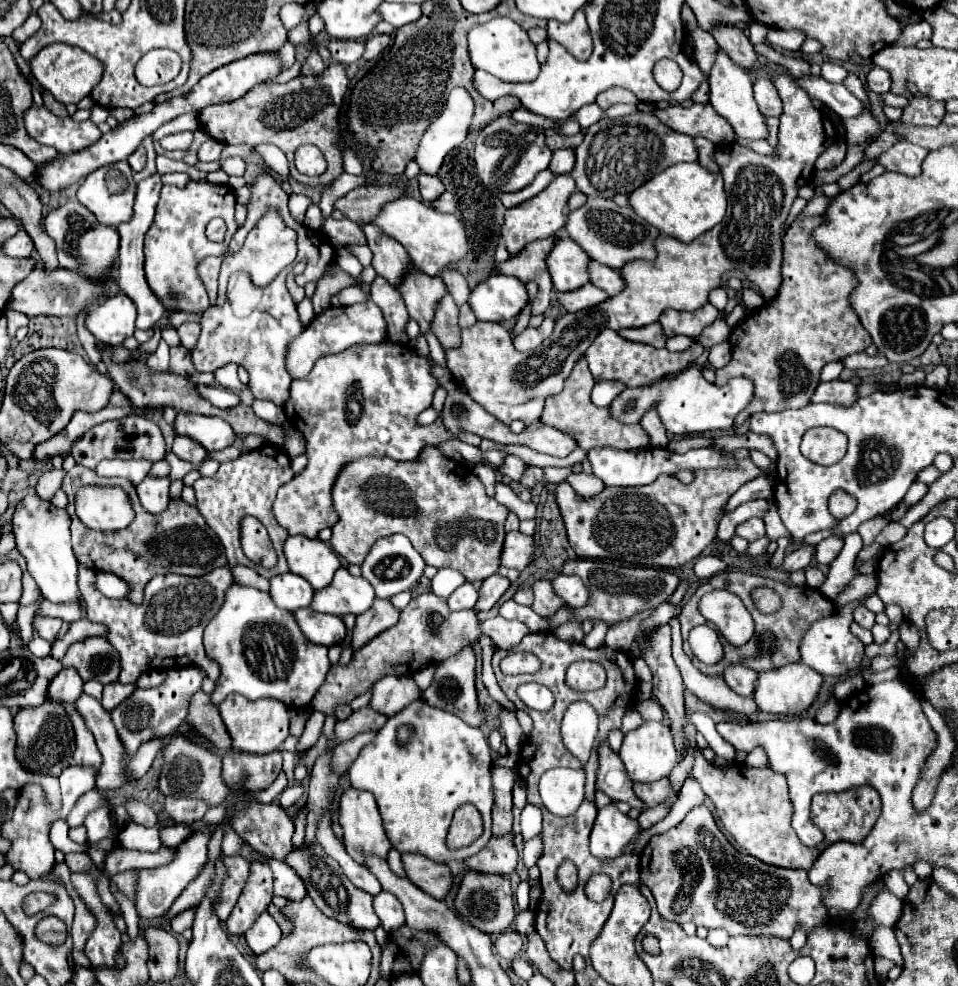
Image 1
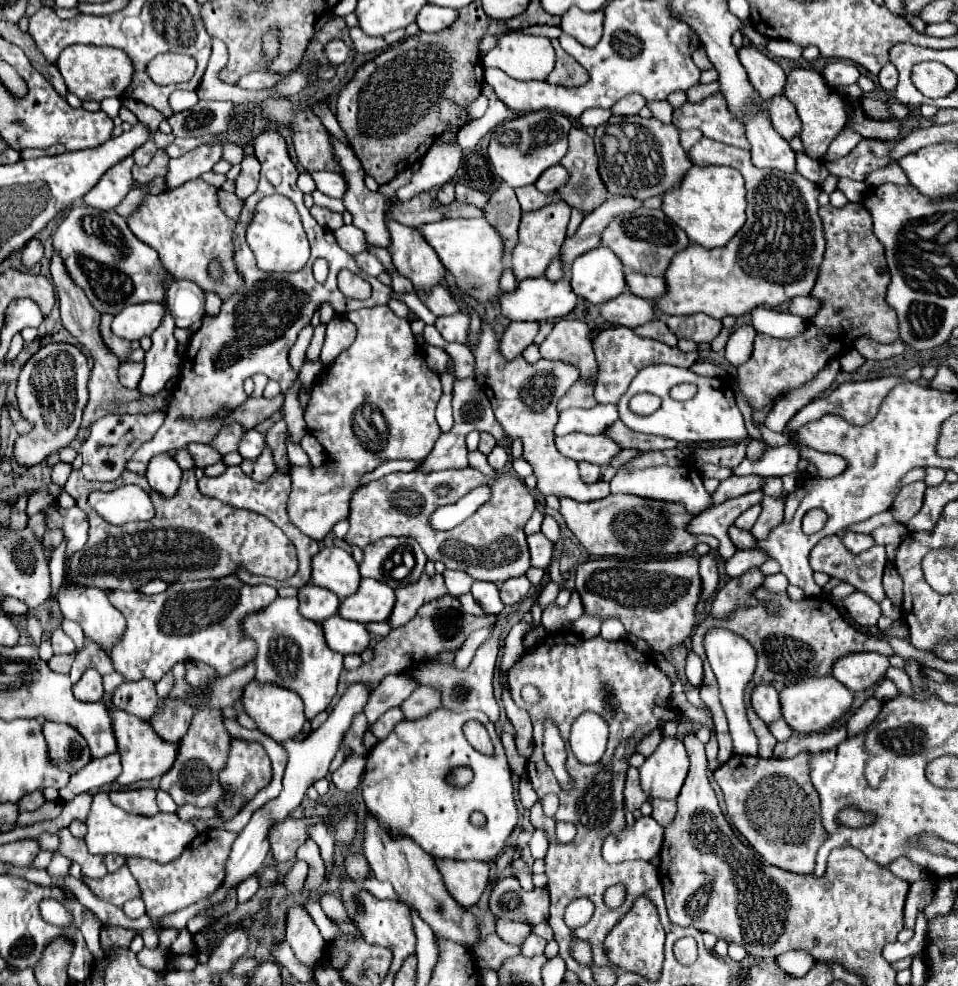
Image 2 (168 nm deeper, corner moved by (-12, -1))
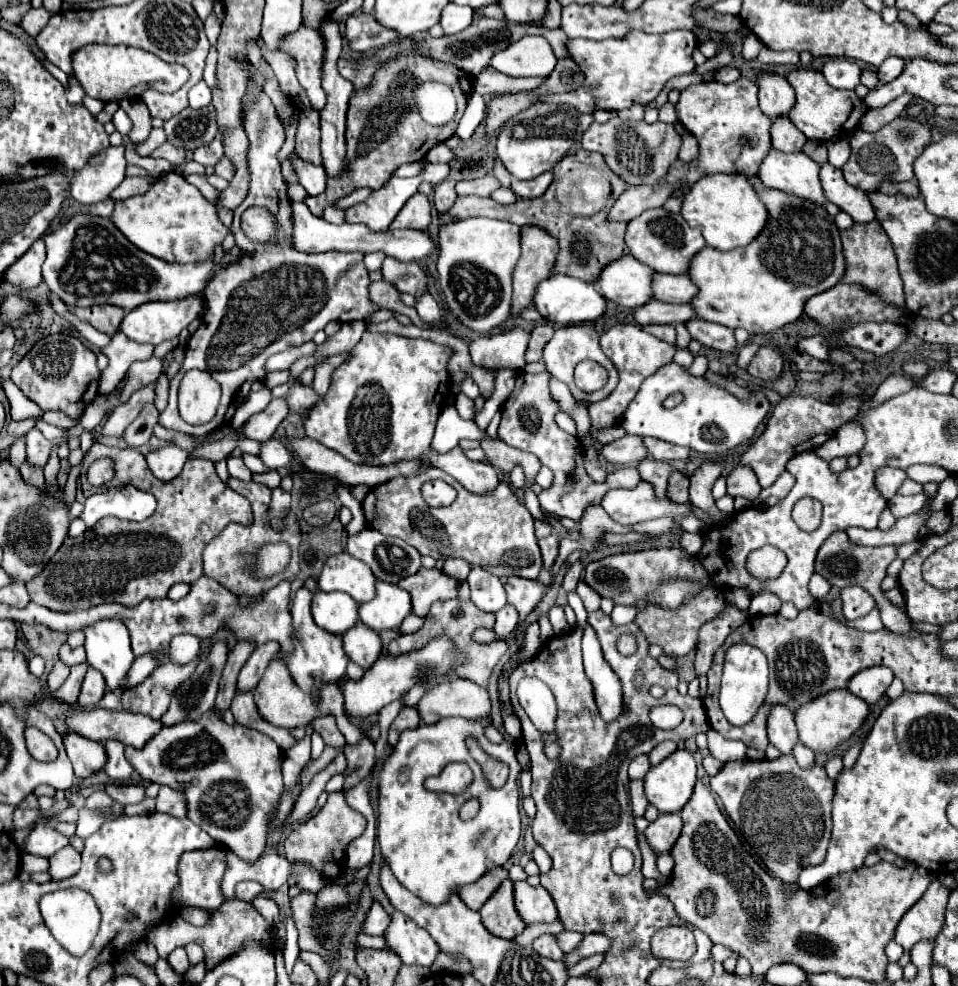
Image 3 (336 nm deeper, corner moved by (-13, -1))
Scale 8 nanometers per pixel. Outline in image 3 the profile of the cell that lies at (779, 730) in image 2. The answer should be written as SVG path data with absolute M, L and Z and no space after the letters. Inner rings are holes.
M797 745L795 747L795 761L797 761L797 765L799 767L803 767L803 769L807 769L807 767L811 767L813 765L813 761L815 761L815 753L811 751L811 749L807 749L805 745Z

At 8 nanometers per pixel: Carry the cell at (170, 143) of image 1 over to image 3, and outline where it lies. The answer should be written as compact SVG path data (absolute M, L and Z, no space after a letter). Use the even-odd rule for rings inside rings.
M211 105L203 109L183 109L179 115L165 121L163 131L171 145L193 151L211 143L217 135L215 109Z

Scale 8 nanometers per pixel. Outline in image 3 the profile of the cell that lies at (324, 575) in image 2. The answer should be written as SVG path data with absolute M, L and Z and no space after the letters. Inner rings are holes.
M341 553L329 557L325 563L319 577L319 589L327 593L343 591L355 601L367 603L375 597L375 581L373 571L363 561L351 557L349 553Z

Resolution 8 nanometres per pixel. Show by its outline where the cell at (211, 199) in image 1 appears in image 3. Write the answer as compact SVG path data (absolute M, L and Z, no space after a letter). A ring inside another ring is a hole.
M175 171L159 177L159 181L155 179L147 193L115 201L111 221L137 249L169 263L207 261L207 257L213 257L215 245L229 233L217 215L217 207Z

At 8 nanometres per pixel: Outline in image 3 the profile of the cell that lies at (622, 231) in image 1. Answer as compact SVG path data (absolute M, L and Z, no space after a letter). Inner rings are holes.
M649 209L639 217L631 219L627 225L625 241L635 259L651 265L651 269L655 269L657 273L671 275L687 273L691 259L705 247L705 239L699 229L691 229L681 215L669 213L665 209Z

